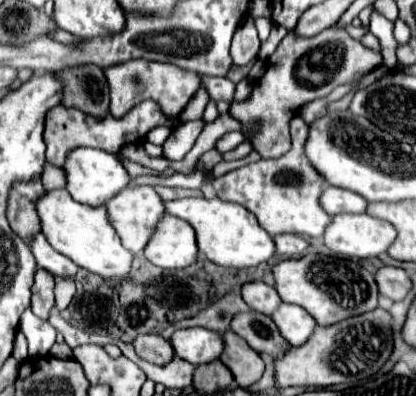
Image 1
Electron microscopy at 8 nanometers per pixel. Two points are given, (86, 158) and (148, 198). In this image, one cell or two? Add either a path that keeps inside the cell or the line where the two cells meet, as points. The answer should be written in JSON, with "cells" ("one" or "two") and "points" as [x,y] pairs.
{"cells":"two","points":[[105,206],[106,201],[109,201],[110,197],[117,196],[119,192],[122,192],[122,189],[125,189],[129,184],[131,184]]}

